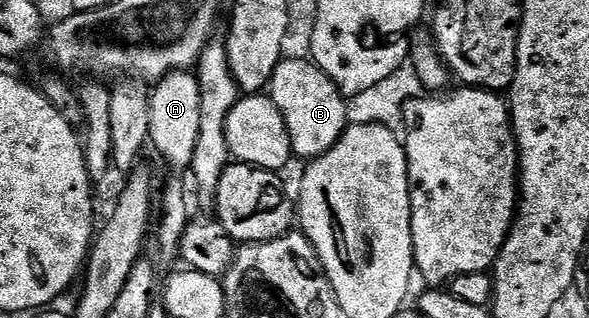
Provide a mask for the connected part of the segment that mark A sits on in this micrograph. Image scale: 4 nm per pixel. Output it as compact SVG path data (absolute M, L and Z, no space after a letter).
M193 71L169 72L162 80L157 81L149 93L152 110L152 126L149 143L175 168L182 172L191 167L196 154L196 138L200 138L200 86Z

